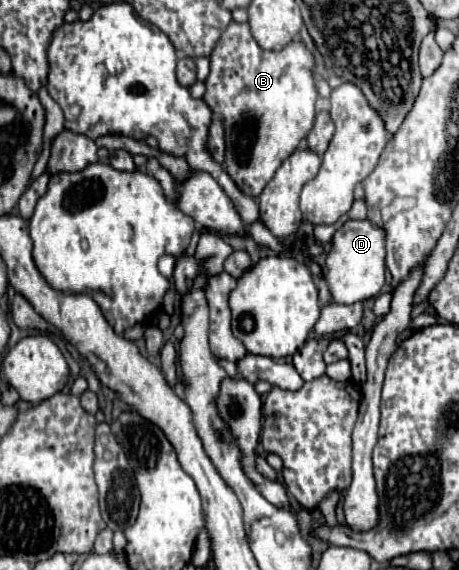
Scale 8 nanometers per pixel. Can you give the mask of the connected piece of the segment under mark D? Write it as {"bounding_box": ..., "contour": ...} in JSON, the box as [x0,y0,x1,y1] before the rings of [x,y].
{"bounding_box":[324,221,386,305],"contour":[[[346,221],[342,229],[336,231],[332,239],[332,249],[326,257],[324,277],[330,285],[330,295],[336,303],[352,305],[356,301],[364,301],[380,295],[386,281],[386,265],[384,265],[384,231],[374,227],[370,221]]]}

